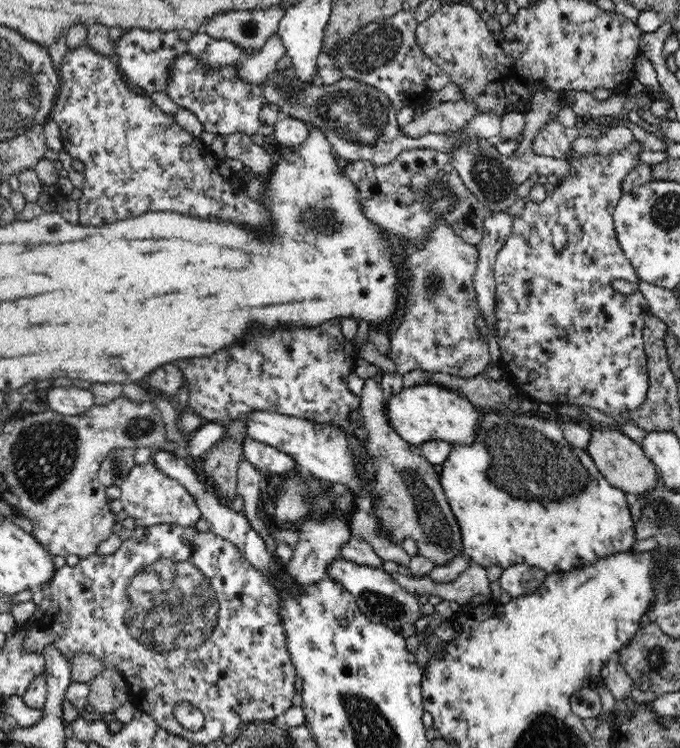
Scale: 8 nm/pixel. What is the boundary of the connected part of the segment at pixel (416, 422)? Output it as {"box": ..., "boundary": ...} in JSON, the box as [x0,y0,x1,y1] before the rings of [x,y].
{"box":[385,383,483,446],"boundary":[[[429,383],[403,388],[385,399],[385,414],[389,425],[410,444],[421,446],[432,440],[469,445],[474,442],[478,421],[483,408],[474,406],[466,397],[455,391]]]}

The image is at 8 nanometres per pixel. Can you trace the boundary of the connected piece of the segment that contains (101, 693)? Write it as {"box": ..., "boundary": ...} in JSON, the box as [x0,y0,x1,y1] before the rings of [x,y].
{"box":[88,668,130,715],"boundary":[[[107,668],[90,682],[88,709],[102,715],[113,712],[130,701],[129,687],[120,671]]]}

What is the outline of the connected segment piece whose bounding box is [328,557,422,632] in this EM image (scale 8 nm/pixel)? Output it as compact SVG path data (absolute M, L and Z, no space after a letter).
M339 557L328 566L328 578L342 584L342 587L358 600L358 608L362 613L376 624L382 624L400 632L402 626L408 624L414 626L415 622L422 618L420 614L422 604L417 596L407 592L394 577L389 576L383 570L358 565Z

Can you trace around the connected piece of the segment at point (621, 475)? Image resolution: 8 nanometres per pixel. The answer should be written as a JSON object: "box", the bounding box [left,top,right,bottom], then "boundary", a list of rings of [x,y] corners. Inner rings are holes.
{"box":[585,427,660,495],"boundary":[[[592,427],[590,440],[585,451],[590,455],[605,479],[625,493],[643,495],[658,485],[660,478],[656,470],[657,466],[645,455],[638,441],[634,441],[617,428]]]}

